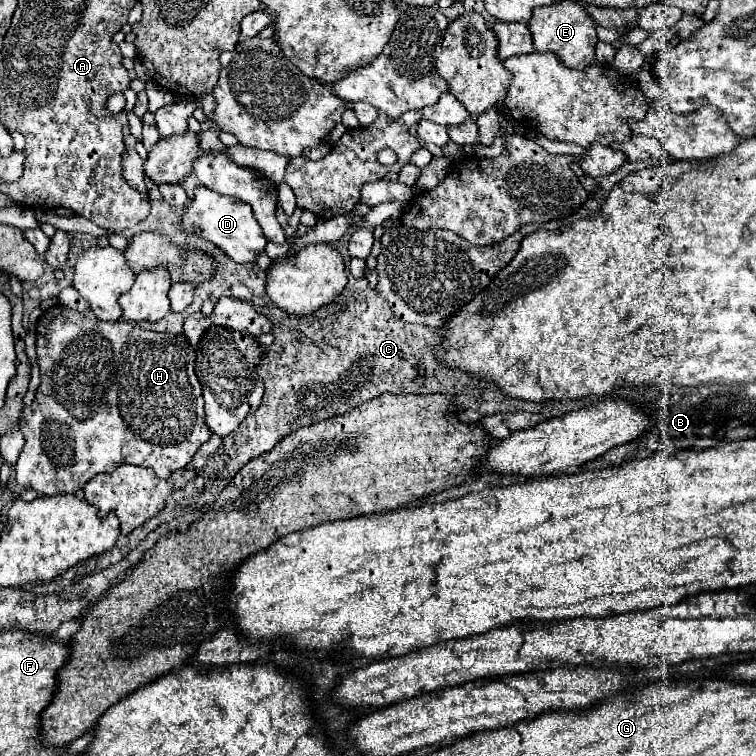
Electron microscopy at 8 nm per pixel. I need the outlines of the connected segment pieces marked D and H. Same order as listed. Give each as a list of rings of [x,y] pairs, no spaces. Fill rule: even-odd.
[[[196,187],[194,199],[186,207],[182,225],[188,233],[196,233],[198,237],[204,237],[212,243],[216,243],[228,257],[232,257],[236,263],[256,261],[256,257],[266,247],[266,237],[252,213],[252,207],[248,203],[236,201],[234,197],[220,195],[216,191],[210,191],[206,187]]]
[[[56,305],[50,307],[42,313],[42,317],[38,319],[38,367],[40,367],[40,387],[36,391],[36,397],[32,401],[30,407],[22,409],[22,419],[20,419],[20,431],[26,439],[20,457],[14,465],[16,469],[16,481],[22,487],[32,487],[36,489],[40,495],[64,495],[64,493],[74,493],[76,489],[82,489],[92,477],[100,475],[100,473],[112,473],[118,465],[128,463],[128,465],[142,465],[152,469],[160,479],[168,479],[174,471],[184,469],[194,453],[200,449],[202,443],[206,443],[212,435],[212,431],[206,425],[204,419],[204,399],[202,399],[202,387],[200,381],[194,373],[194,361],[196,361],[196,351],[194,347],[188,343],[188,339],[182,333],[158,333],[158,331],[148,331],[142,329],[138,325],[130,325],[124,321],[116,321],[116,323],[106,323],[100,321],[92,311],[86,313],[78,313],[72,311],[64,305]]]

